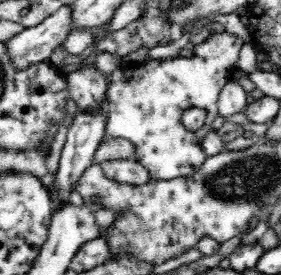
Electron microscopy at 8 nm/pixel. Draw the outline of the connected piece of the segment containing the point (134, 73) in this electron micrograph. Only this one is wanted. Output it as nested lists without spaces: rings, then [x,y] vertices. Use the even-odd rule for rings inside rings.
[[[224,31],[219,34],[214,33],[210,35],[205,42],[194,47],[195,54],[191,58],[178,56],[174,58],[148,60],[142,65],[134,67],[116,67],[111,74],[107,75],[107,105],[105,113],[107,116],[107,124],[105,127],[106,136],[109,138],[122,137],[122,139],[128,139],[128,141],[131,141],[135,147],[137,162],[141,163],[146,169],[148,169],[149,179],[176,179],[176,177],[190,177],[190,175],[194,175],[194,173],[202,167],[202,163],[206,161],[206,153],[204,153],[204,148],[202,148],[202,141],[204,141],[204,137],[206,137],[207,133],[213,131],[212,123],[214,123],[214,119],[216,119],[219,114],[217,101],[220,90],[231,80],[231,71],[238,63],[238,54],[242,46],[242,39],[239,39],[234,34]],[[189,107],[198,107],[206,110],[206,121],[204,121],[204,125],[202,125],[198,131],[188,131],[181,122],[183,111]]]

